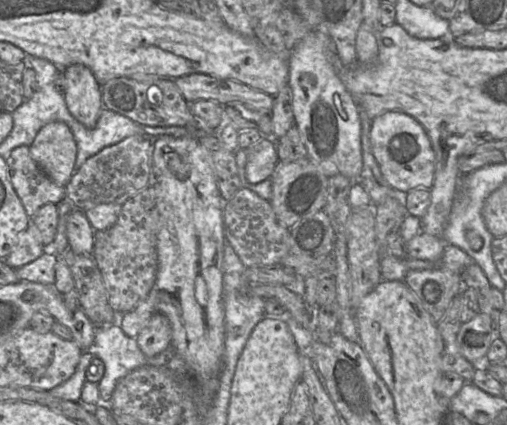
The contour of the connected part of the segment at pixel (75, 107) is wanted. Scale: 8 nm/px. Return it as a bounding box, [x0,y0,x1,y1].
[61,64,103,128]

